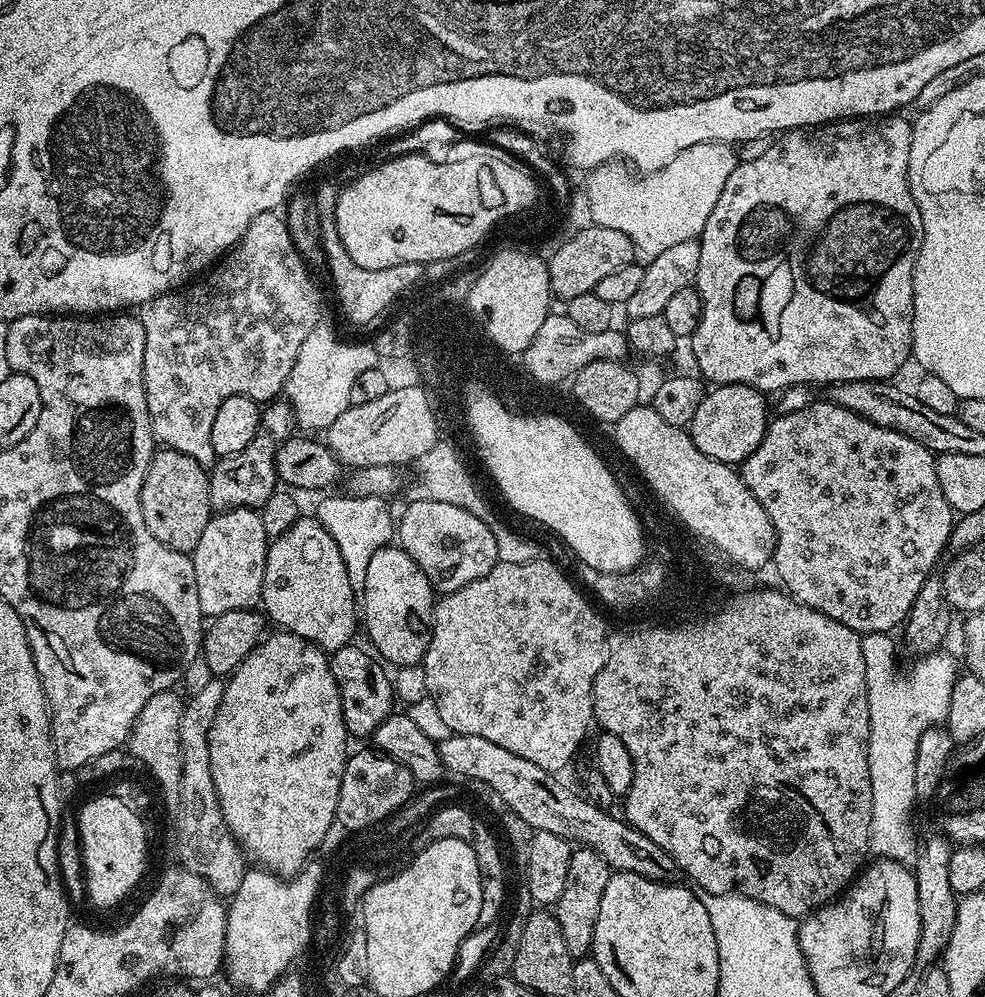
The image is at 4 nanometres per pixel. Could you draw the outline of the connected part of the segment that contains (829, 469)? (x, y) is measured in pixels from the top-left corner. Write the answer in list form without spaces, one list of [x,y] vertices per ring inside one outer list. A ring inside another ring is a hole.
[[[809,402],[802,410],[794,410],[793,412],[785,412],[777,415],[769,423],[766,434],[762,438],[762,442],[758,446],[758,450],[754,450],[754,454],[750,454],[750,458],[746,458],[742,467],[739,469],[740,477],[744,479],[750,491],[754,494],[754,498],[758,498],[758,502],[762,502],[762,510],[766,510],[766,514],[770,518],[770,522],[774,526],[774,534],[776,535],[776,550],[774,553],[774,565],[776,564],[776,572],[780,575],[779,583],[790,593],[792,599],[800,601],[800,603],[810,606],[814,610],[818,610],[822,614],[826,614],[830,618],[834,618],[834,622],[842,622],[842,626],[850,626],[850,630],[859,632],[887,632],[895,633],[903,625],[908,618],[908,611],[914,606],[914,598],[918,598],[918,594],[922,590],[922,586],[933,575],[932,567],[940,560],[940,555],[946,552],[948,548],[948,540],[952,537],[952,525],[954,523],[954,513],[951,506],[946,502],[946,498],[942,494],[942,486],[938,486],[938,470],[936,469],[936,456],[926,446],[922,446],[918,442],[914,442],[914,438],[906,438],[906,434],[898,434],[894,430],[886,430],[882,426],[878,426],[874,422],[870,422],[866,418],[862,418],[857,412],[846,410],[842,406],[831,402],[823,402],[824,404],[816,404]]]

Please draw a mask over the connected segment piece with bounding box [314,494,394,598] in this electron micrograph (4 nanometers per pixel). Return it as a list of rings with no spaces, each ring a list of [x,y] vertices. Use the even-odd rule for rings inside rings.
[[[341,494],[341,496],[325,495],[314,511],[315,519],[334,538],[338,550],[342,554],[342,562],[346,566],[346,574],[350,578],[350,586],[354,586],[354,594],[363,597],[366,586],[366,570],[370,567],[370,558],[378,554],[378,550],[389,547],[394,540],[394,512],[388,509],[389,501],[382,496],[358,498]]]

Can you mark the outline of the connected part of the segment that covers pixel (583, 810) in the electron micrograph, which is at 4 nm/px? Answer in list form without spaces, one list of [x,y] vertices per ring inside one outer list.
[[[450,734],[439,741],[440,757],[445,769],[456,776],[465,776],[476,784],[485,784],[506,802],[506,806],[529,829],[558,834],[558,838],[583,846],[602,854],[608,867],[618,872],[638,874],[642,878],[656,880],[660,884],[670,884],[681,879],[680,867],[646,834],[638,831],[627,819],[615,820],[611,811],[600,808],[583,795],[571,792],[560,781],[559,775],[502,750],[487,738],[478,738],[478,734]]]

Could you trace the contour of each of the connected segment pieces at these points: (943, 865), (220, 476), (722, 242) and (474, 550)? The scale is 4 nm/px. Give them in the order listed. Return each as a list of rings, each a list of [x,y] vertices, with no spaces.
[[[937,834],[928,841],[924,840],[919,845],[919,851],[914,867],[920,911],[920,941],[916,951],[916,964],[928,966],[943,957],[950,942],[950,934],[954,934],[958,897],[954,886],[950,886],[950,858],[954,851],[953,845],[943,835]]]
[[[272,402],[261,411],[260,429],[250,438],[250,446],[238,454],[217,459],[210,469],[210,502],[216,512],[229,512],[235,508],[261,509],[278,489],[276,478],[276,451],[280,443],[294,432],[292,407],[286,402]]]
[[[885,114],[871,118],[853,118],[850,120],[838,120],[831,124],[817,124],[814,128],[793,128],[773,139],[770,150],[766,154],[761,154],[759,158],[754,158],[750,162],[740,160],[737,163],[734,174],[726,178],[726,186],[722,186],[722,194],[718,197],[718,203],[714,210],[710,210],[710,218],[706,218],[706,226],[702,234],[698,237],[700,241],[700,253],[698,254],[698,274],[694,287],[702,298],[702,314],[698,322],[698,330],[690,337],[692,344],[692,356],[696,359],[695,371],[699,373],[705,381],[713,385],[718,384],[745,384],[751,388],[758,389],[765,394],[779,394],[786,388],[793,388],[795,384],[813,386],[812,384],[824,384],[831,386],[842,382],[854,382],[855,380],[882,380],[891,381],[892,375],[903,366],[909,363],[912,354],[912,315],[914,314],[914,266],[920,253],[920,243],[922,242],[922,214],[918,214],[918,206],[914,202],[914,194],[908,185],[908,163],[910,162],[910,142],[912,141],[912,124],[904,121],[900,114]]]
[[[413,499],[411,503],[406,505],[404,513],[401,516],[399,513],[398,516],[398,544],[399,547],[406,550],[406,554],[410,554],[410,558],[414,558],[414,562],[418,562],[422,574],[426,574],[426,578],[432,583],[433,589],[437,593],[443,594],[453,592],[454,590],[462,590],[462,586],[470,586],[470,582],[474,582],[478,578],[490,574],[490,570],[498,563],[498,546],[494,546],[494,534],[490,534],[490,526],[486,526],[486,522],[482,522],[482,518],[470,514],[470,510],[462,510],[462,506],[450,506],[450,502]]]

